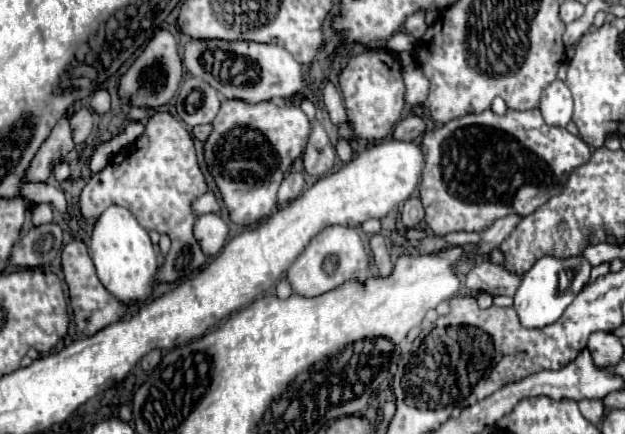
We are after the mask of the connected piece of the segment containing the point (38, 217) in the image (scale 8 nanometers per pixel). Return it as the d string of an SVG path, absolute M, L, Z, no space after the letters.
M41 203L41 205L35 205L35 207L33 207L33 223L35 223L35 225L49 223L51 217L53 217L53 213L51 213L51 207L49 207L49 205Z

